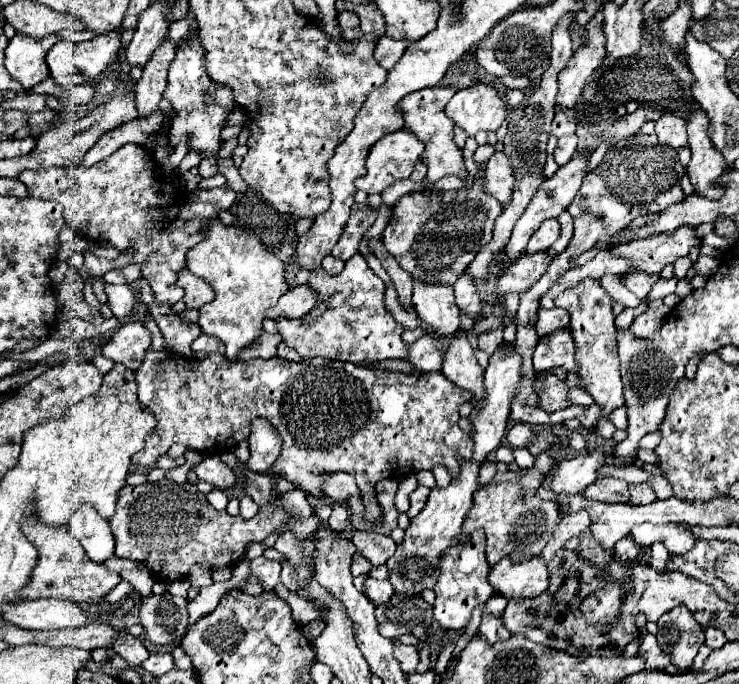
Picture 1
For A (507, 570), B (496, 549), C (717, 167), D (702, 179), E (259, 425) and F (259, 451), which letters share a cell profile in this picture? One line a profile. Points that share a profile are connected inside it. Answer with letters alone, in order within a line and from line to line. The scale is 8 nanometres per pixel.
A
B
C D
E F

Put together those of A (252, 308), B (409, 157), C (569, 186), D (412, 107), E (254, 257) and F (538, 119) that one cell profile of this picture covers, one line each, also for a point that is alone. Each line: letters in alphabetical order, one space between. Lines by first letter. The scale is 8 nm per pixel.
A E
B
C
D
F

